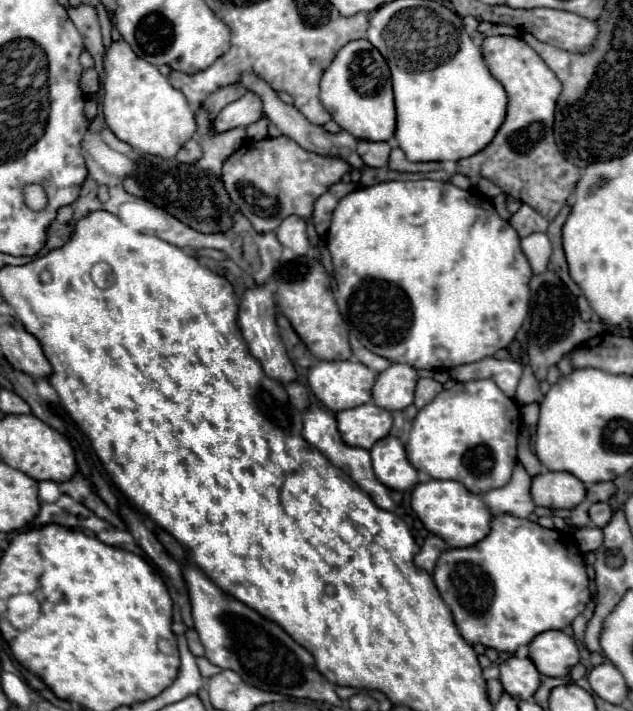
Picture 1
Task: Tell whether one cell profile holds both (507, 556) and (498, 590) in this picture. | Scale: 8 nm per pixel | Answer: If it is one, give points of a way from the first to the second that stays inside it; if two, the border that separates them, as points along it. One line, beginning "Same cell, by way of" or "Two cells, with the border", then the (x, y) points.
Same cell, by way of (506, 574)

